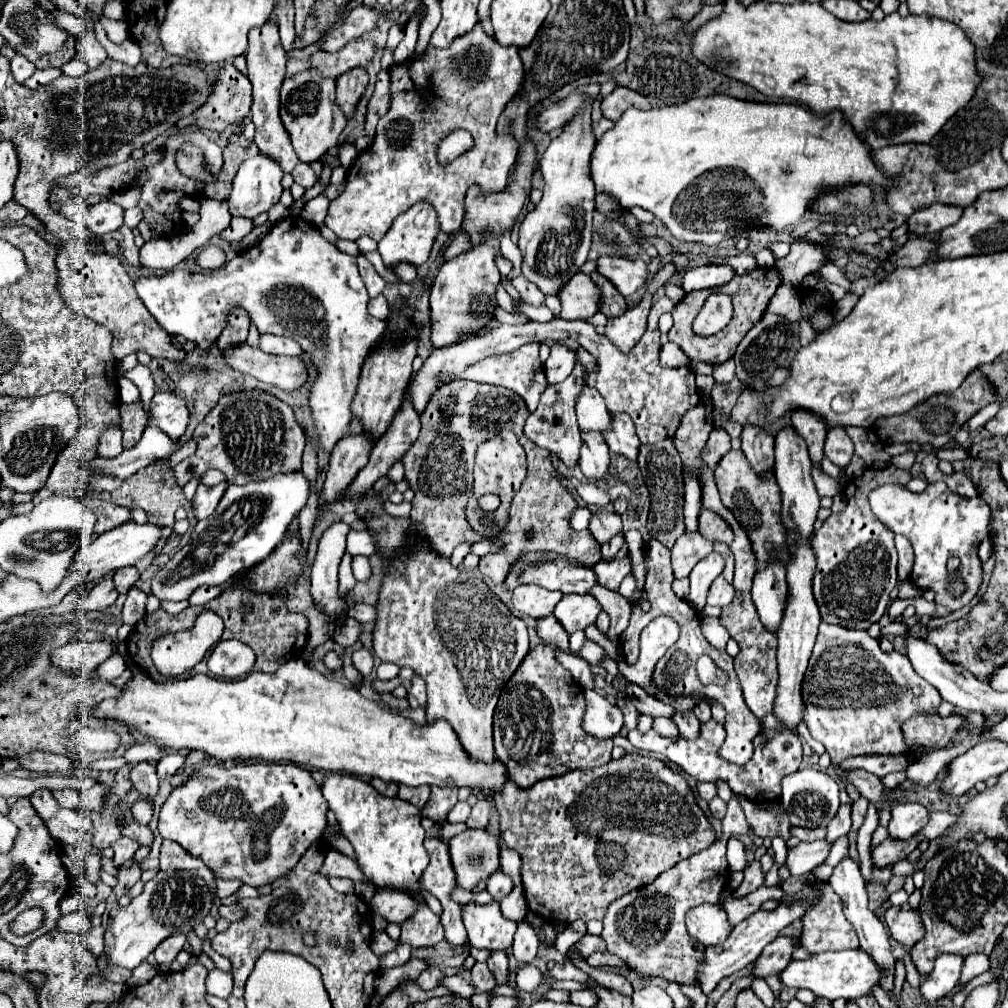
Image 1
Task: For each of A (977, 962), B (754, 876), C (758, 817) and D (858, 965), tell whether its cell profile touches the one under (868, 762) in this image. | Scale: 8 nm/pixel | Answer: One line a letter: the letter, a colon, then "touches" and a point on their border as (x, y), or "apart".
A: apart
B: apart
C: apart
D: apart

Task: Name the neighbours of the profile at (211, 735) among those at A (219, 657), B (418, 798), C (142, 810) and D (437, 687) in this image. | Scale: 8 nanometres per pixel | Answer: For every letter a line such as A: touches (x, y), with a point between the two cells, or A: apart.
A: touches (230, 679)
B: touches (415, 787)
C: apart
D: touches (460, 742)

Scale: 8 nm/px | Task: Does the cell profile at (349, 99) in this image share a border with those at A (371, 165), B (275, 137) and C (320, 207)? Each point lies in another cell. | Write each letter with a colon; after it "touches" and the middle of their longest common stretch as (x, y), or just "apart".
A: apart
B: apart
C: apart

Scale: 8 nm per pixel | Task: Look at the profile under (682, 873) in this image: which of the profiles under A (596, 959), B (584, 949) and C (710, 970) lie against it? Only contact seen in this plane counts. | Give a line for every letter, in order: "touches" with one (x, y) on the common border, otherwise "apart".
A: touches (618, 956)
B: touches (604, 941)
C: touches (698, 966)

